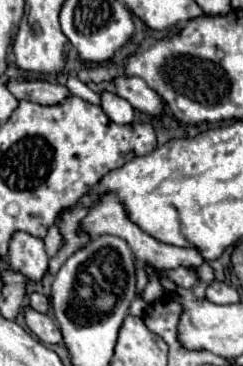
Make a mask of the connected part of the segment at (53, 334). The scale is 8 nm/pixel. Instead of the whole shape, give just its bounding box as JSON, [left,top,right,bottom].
[25,307,63,343]

